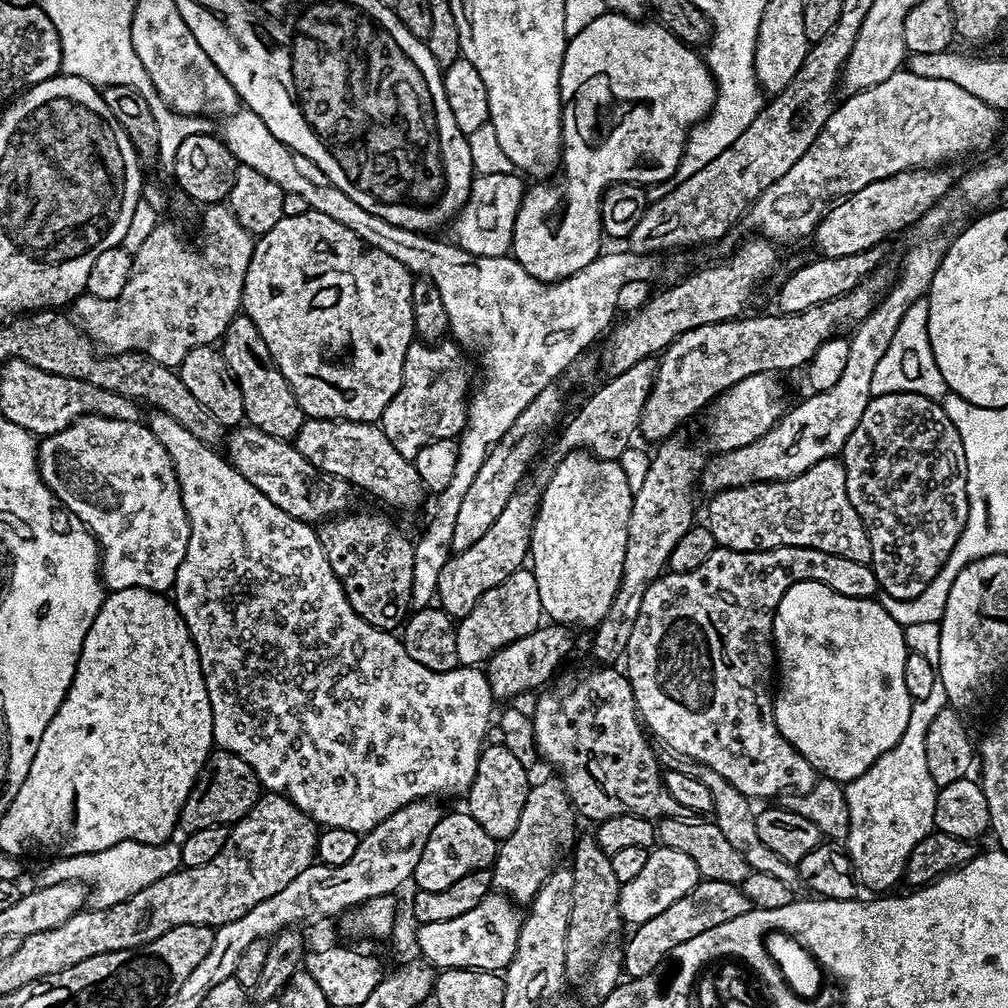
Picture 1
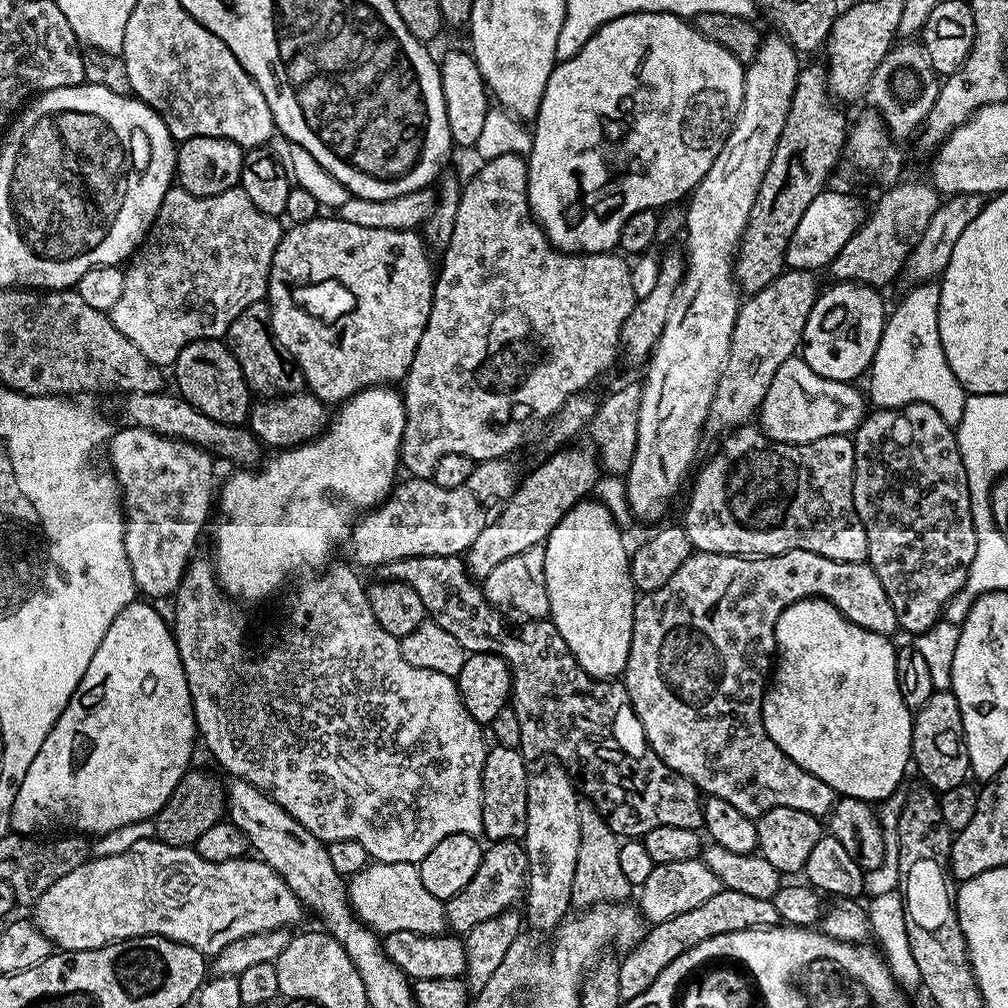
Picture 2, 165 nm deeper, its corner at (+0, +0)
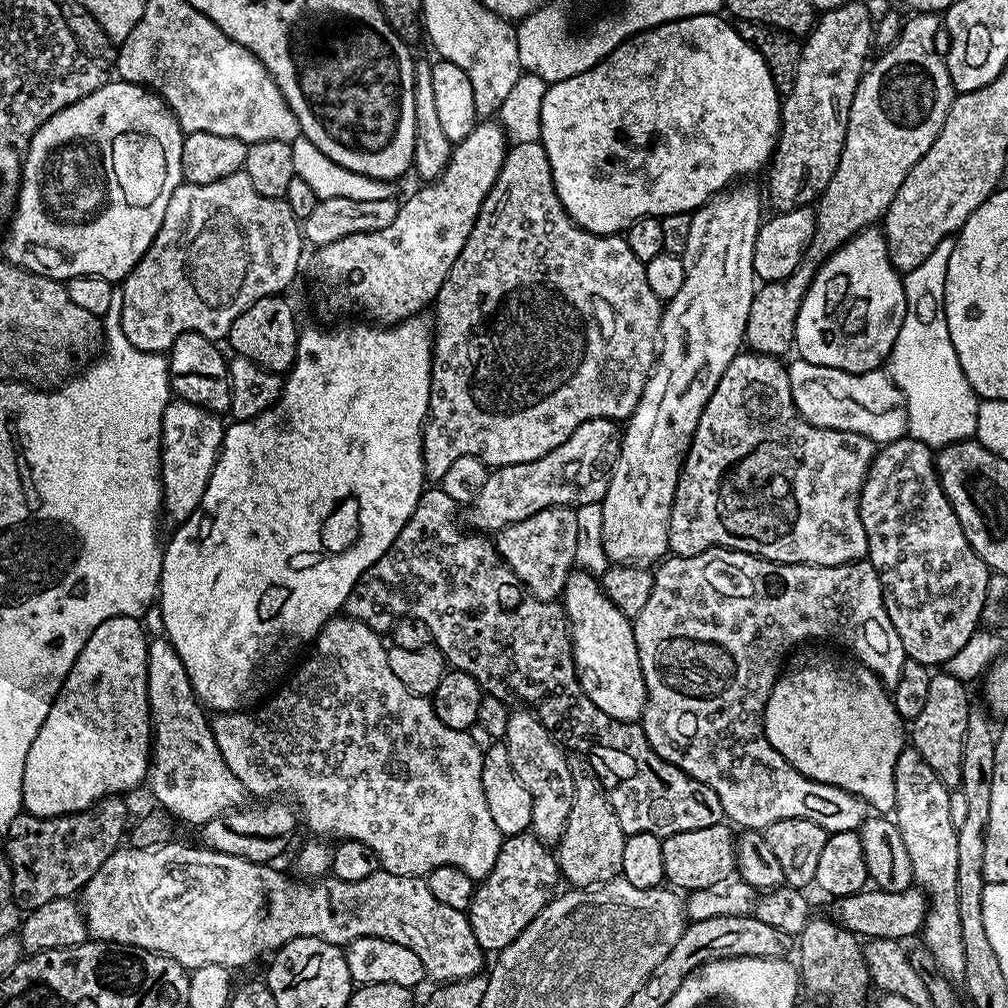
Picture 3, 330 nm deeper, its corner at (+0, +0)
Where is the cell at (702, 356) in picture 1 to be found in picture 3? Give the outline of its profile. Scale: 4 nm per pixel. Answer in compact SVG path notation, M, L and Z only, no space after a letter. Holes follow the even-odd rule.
M594 418L582 422L582 426L578 426L562 446L534 462L491 469L486 486L482 486L472 503L467 505L468 520L472 523L469 525L481 534L495 534L508 524L522 522L522 518L538 514L538 510L600 504L610 486L621 439L622 428L617 421Z

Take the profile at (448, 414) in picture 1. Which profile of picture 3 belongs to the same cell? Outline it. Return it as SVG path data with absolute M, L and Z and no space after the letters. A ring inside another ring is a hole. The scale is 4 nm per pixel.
M539 140L512 144L508 149L508 156L502 162L502 170L498 174L494 186L486 194L486 202L482 202L482 210L474 222L474 230L470 230L470 238L466 238L466 246L462 246L462 254L458 254L454 266L450 266L450 270L446 274L446 282L442 282L442 290L438 290L434 301L434 309L436 308L436 312L434 311L430 402L428 403L428 418L424 421L424 437L422 438L425 477L427 477L429 481L438 482L442 478L442 474L446 474L446 470L456 459L466 458L467 456L478 458L484 464L488 465L489 469L505 468L506 466L514 466L522 462L534 462L538 458L545 456L550 450L562 446L562 442L566 442L566 438L570 438L570 434L574 434L574 430L578 430L578 426L582 426L582 422L593 420L594 418L606 418L607 420L615 420L617 422L627 421L628 417L631 416L634 409L638 406L638 402L642 398L642 390L646 386L648 376L652 373L652 365L655 364L658 355L658 341L660 338L662 301L650 290L644 267L645 264L638 258L634 258L634 250L630 250L628 241L623 235L595 236L593 232L587 232L585 228L578 227L570 218L570 214L566 214L566 210L562 206L562 202L554 190L554 178L550 174L550 158L546 158L546 150L540 145Z

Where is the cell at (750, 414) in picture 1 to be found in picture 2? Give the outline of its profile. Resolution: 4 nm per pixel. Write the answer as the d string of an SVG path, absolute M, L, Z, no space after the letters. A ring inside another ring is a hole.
M799 355L791 356L782 362L782 366L778 366L778 374L774 374L770 390L766 390L766 398L761 402L758 413L758 427L769 440L777 444L809 444L818 438L855 433L866 415L865 393L861 389L859 392L856 387L852 382L822 378L822 374L814 374L814 370L810 370L810 366Z

